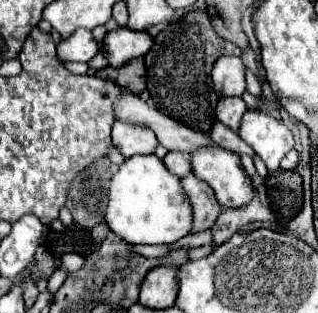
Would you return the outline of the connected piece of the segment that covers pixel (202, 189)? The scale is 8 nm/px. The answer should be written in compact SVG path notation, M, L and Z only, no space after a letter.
M192 173L182 179L182 187L184 187L184 191L192 203L192 211L194 211L190 233L200 233L204 229L210 229L222 211L222 207L214 199L214 191L206 183L196 179Z

